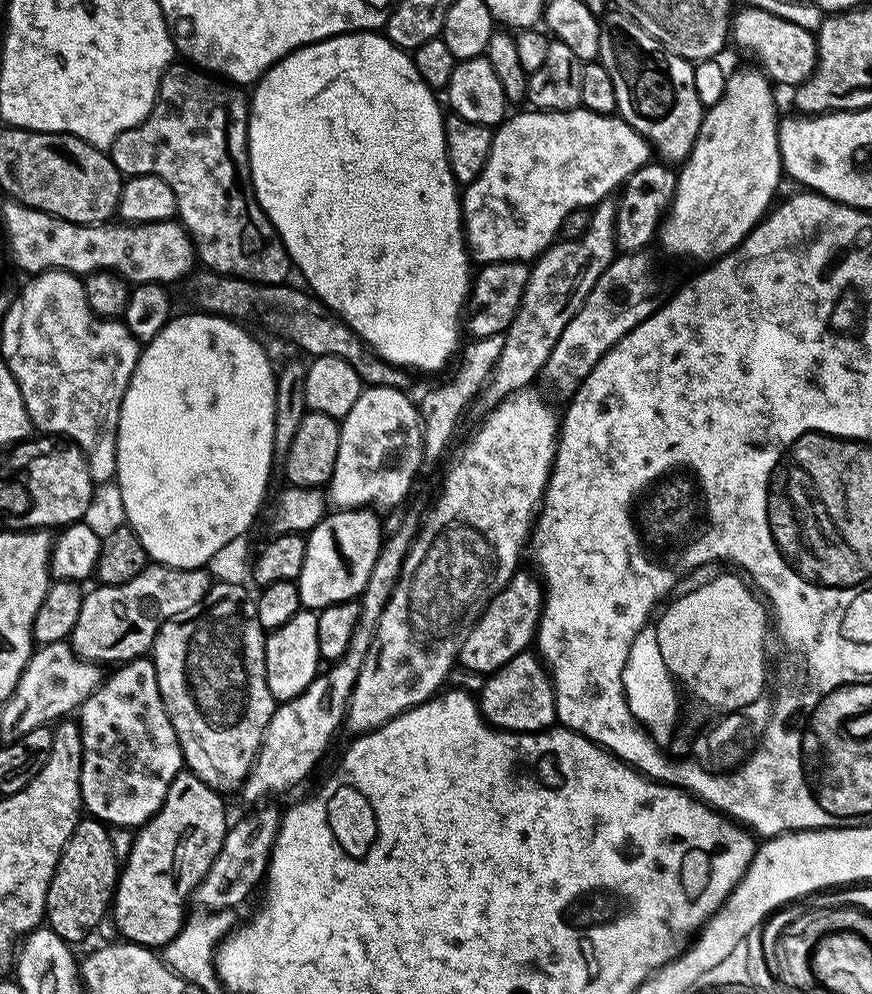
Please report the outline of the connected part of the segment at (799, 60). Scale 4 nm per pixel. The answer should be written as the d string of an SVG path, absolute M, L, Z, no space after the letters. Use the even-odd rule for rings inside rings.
M752 6L741 7L731 17L731 41L754 56L753 60L775 85L795 88L813 73L817 66L817 44L813 31L792 24L768 11Z

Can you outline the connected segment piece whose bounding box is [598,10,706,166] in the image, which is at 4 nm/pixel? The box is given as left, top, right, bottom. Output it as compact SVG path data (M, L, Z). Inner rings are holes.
M612 10L600 20L600 54L598 63L606 66L618 97L616 112L642 138L661 161L676 166L687 160L698 138L706 105L698 102L694 86L693 61L666 50L634 18Z

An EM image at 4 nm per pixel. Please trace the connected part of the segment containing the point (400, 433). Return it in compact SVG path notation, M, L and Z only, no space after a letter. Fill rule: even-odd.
M368 386L340 420L338 462L326 485L326 495L337 509L392 508L408 496L420 466L425 463L419 407L402 388Z

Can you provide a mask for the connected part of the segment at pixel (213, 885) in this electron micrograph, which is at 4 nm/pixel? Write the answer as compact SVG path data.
M260 806L253 816L244 816L233 823L224 836L222 850L218 850L218 858L204 875L204 881L192 892L192 900L200 903L204 910L213 912L224 909L239 909L239 904L255 890L261 887L268 870L268 860L272 857L272 847L280 829L281 809Z

